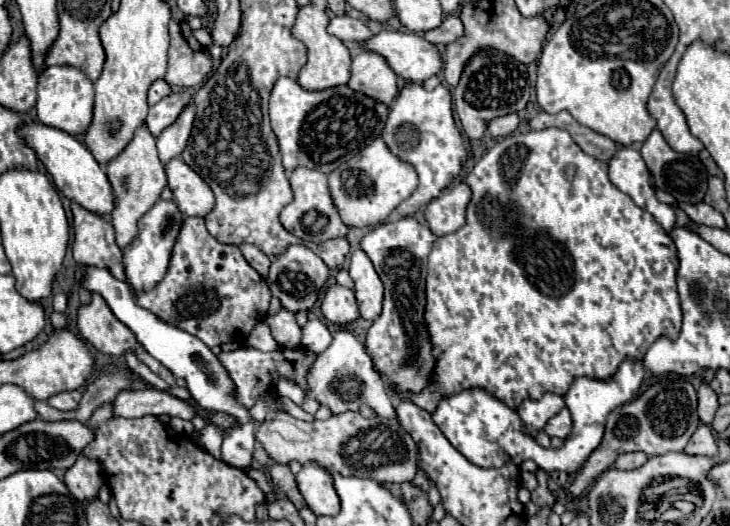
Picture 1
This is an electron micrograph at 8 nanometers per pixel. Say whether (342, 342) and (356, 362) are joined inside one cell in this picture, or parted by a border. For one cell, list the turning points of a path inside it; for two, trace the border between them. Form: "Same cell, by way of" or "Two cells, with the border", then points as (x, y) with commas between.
Same cell, by way of (354, 352)

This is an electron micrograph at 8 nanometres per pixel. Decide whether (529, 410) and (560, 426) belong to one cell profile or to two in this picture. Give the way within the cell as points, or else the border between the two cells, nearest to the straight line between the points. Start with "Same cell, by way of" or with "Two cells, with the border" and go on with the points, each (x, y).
Two cells, with the border (544, 429), (545, 425), (547, 424), (547, 421), (549, 421), (551, 417), (554, 417), (559, 411), (561, 411), (561, 409), (566, 408)

